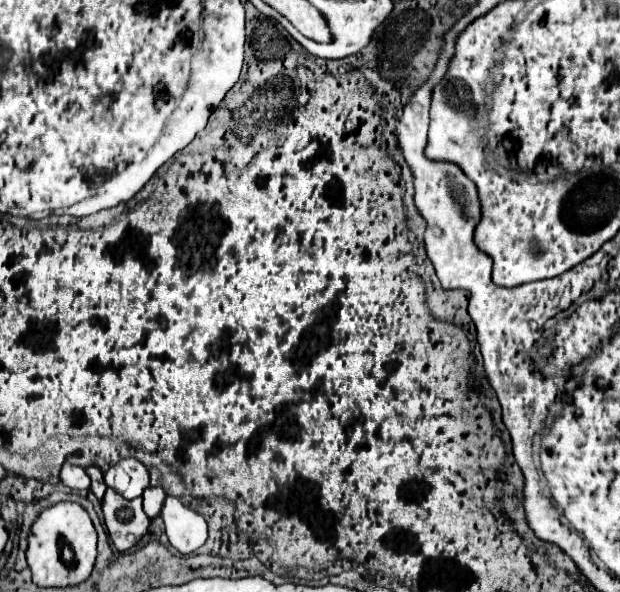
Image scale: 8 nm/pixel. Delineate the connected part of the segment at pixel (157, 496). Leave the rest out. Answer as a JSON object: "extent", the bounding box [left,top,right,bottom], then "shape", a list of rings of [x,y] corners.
{"extent":[142,487,166,517],"shape":[[[148,487],[148,489],[144,489],[144,495],[142,495],[142,499],[144,499],[144,513],[148,517],[160,515],[160,507],[164,503],[164,497],[166,497],[166,493],[164,493],[162,487]]]}

